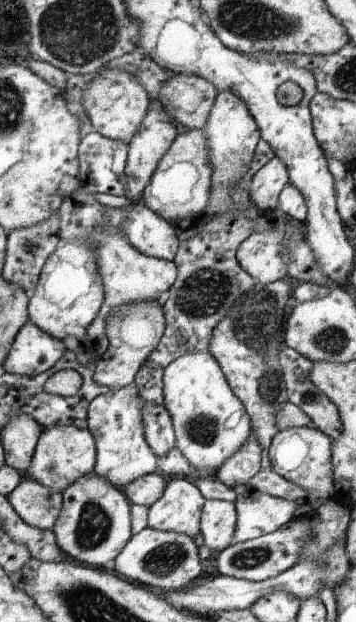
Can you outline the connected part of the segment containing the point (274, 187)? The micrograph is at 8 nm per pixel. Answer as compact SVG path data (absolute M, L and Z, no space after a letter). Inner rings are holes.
M273 157L253 177L250 197L261 211L277 211L283 189L290 183L287 165L281 158Z

